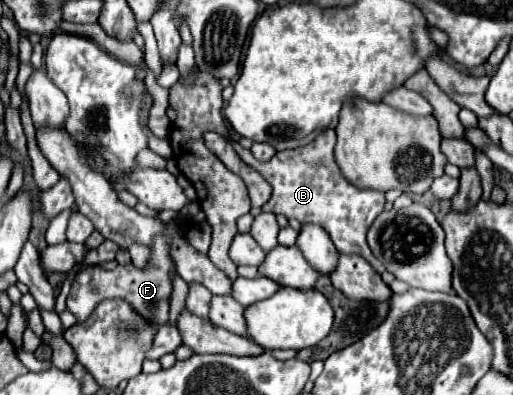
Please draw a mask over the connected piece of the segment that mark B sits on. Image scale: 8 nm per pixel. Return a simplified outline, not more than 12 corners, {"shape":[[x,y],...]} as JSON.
{"shape":[[336,133],[258,161],[262,211],[320,225],[342,255],[364,257],[384,193],[358,189],[334,161]]}

